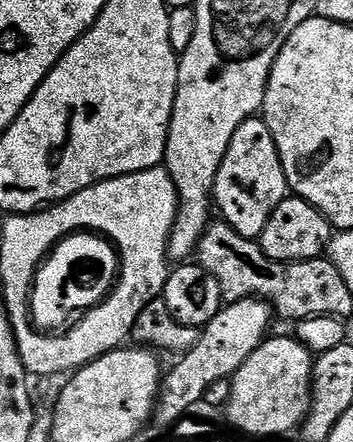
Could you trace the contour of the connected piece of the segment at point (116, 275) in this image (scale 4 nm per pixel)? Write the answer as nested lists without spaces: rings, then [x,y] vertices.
[[[83,223],[68,227],[57,235],[41,251],[38,267],[38,285],[26,296],[30,329],[43,336],[53,333],[68,340],[68,335],[75,334],[75,330],[85,327],[83,323],[90,321],[88,313],[94,307],[120,289],[128,262],[124,247],[114,239],[112,231],[104,231],[104,227],[88,227],[88,223]]]

